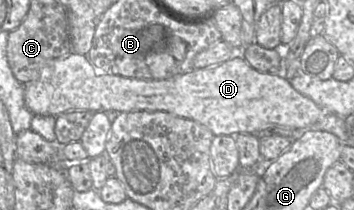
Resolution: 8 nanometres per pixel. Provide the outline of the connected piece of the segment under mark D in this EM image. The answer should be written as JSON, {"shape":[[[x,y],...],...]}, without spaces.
{"shape":[[[74,52],[46,65],[37,79],[24,85],[24,101],[33,115],[54,116],[76,111],[137,112],[163,111],[197,121],[215,136],[254,134],[270,125],[291,129],[312,126],[326,110],[296,91],[277,73],[263,73],[252,68],[241,54],[214,66],[193,68],[163,80],[144,80],[95,70],[86,55]]]}

